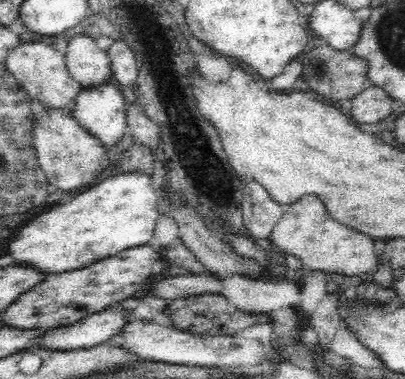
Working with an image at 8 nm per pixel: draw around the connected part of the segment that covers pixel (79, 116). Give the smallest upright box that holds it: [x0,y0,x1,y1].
[72,84,128,149]

